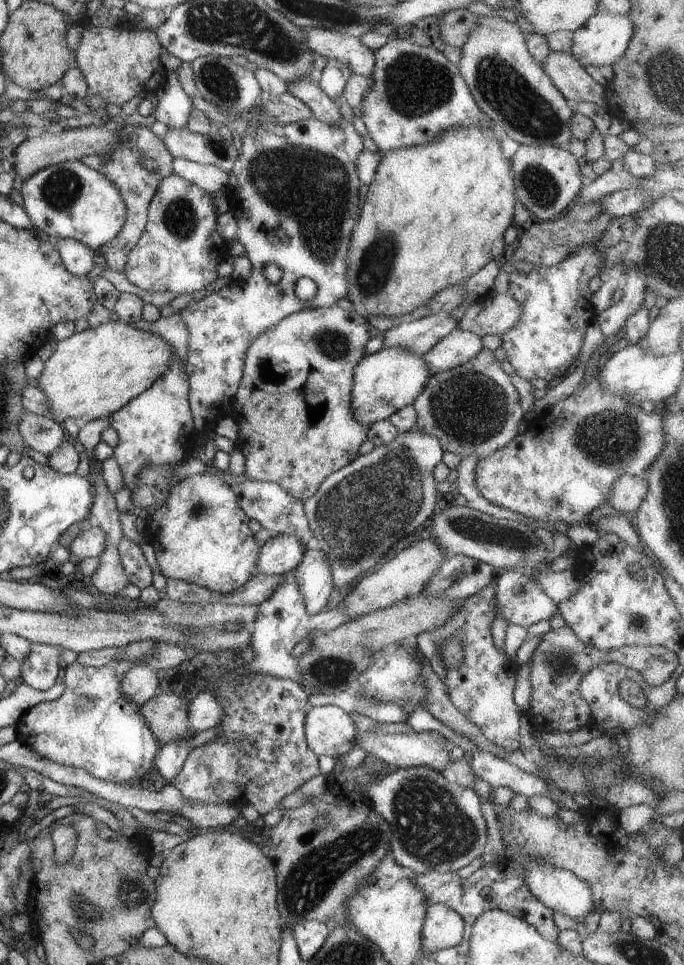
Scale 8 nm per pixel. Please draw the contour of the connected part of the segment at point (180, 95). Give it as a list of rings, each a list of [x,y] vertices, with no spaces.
[[[178,70],[167,72],[165,85],[156,94],[158,104],[154,104],[154,118],[162,122],[166,129],[187,128],[194,104],[182,88]]]

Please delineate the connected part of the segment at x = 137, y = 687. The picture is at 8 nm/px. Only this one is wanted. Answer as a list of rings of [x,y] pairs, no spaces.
[[[137,664],[128,668],[120,682],[124,698],[128,698],[128,702],[134,702],[141,708],[149,699],[156,696],[162,675],[163,672],[148,664]]]

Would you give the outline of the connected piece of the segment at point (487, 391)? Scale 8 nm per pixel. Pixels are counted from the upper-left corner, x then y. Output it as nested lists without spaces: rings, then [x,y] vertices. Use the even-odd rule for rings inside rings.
[[[486,347],[462,366],[433,373],[413,404],[418,430],[436,436],[444,452],[457,454],[462,460],[470,454],[476,454],[478,460],[488,458],[516,438],[518,426],[525,419],[510,378]]]

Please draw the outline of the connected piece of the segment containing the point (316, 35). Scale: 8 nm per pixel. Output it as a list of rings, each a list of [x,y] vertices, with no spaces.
[[[304,28],[306,44],[317,56],[338,60],[348,66],[354,76],[371,77],[374,71],[374,51],[366,48],[360,38],[346,36],[327,28]]]

